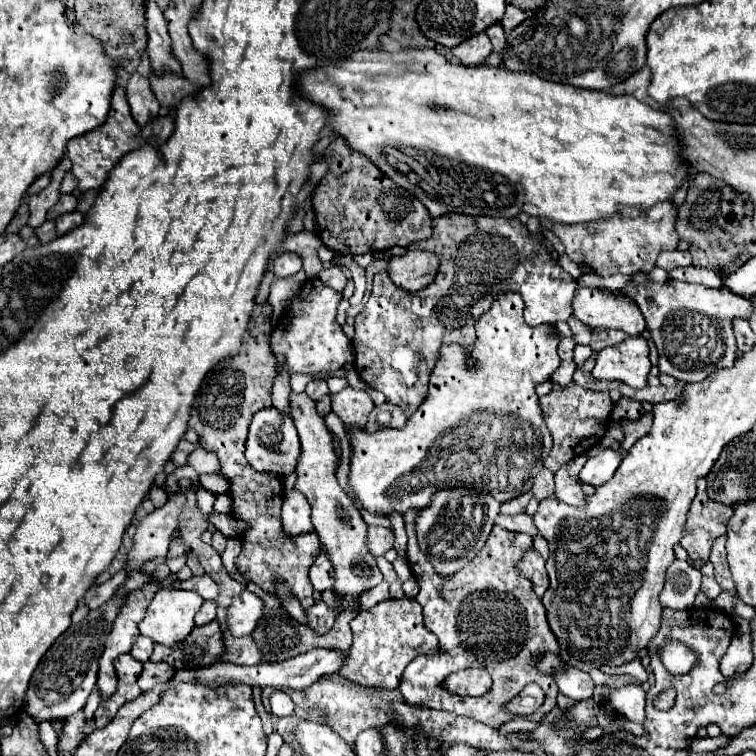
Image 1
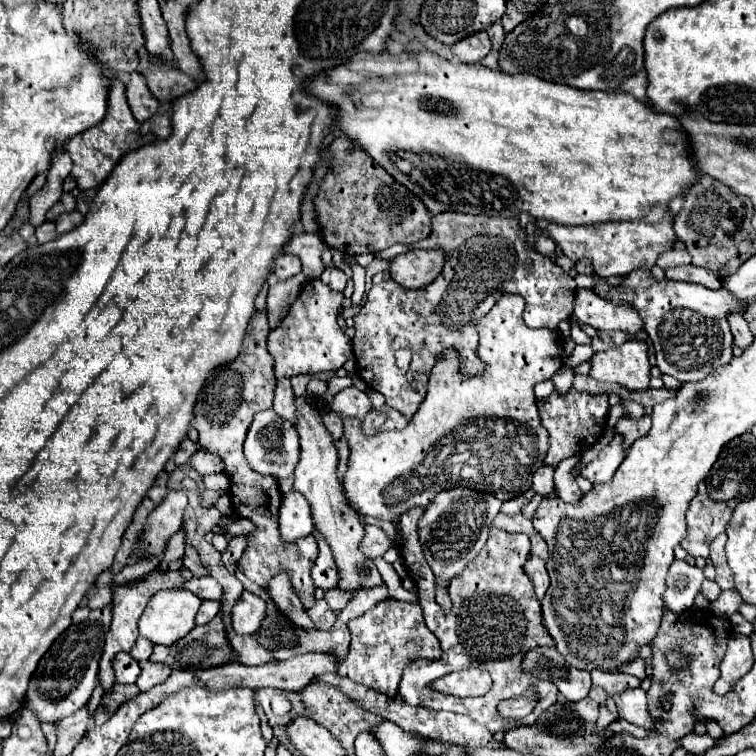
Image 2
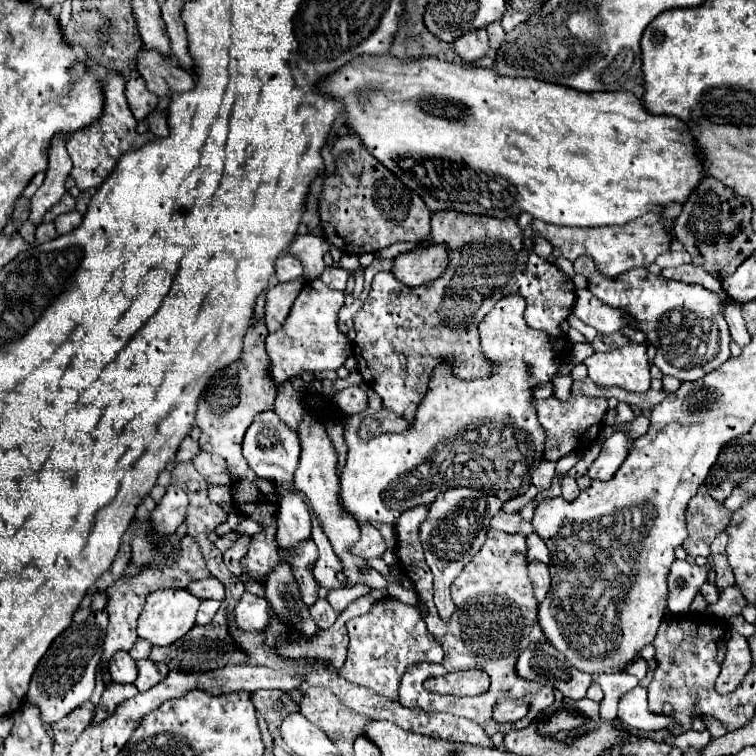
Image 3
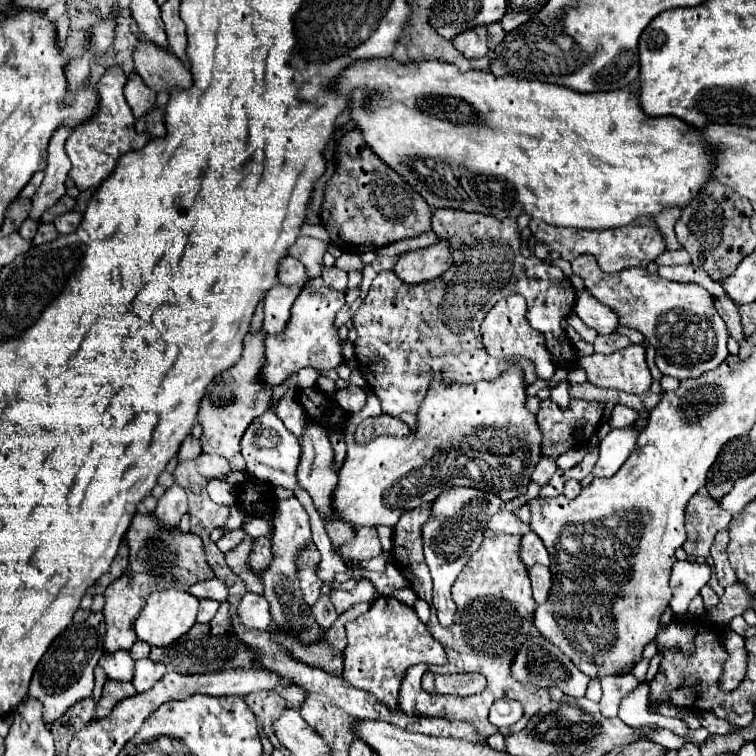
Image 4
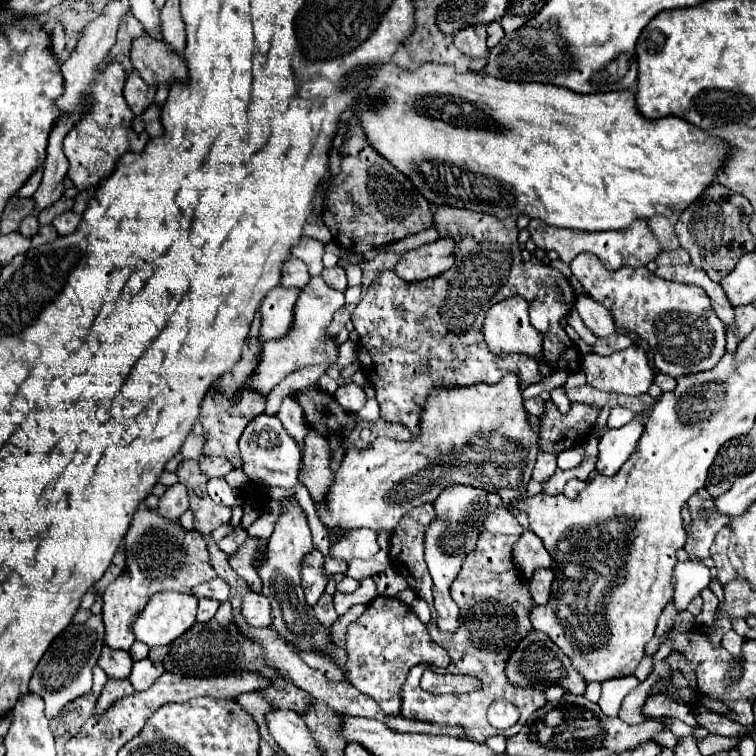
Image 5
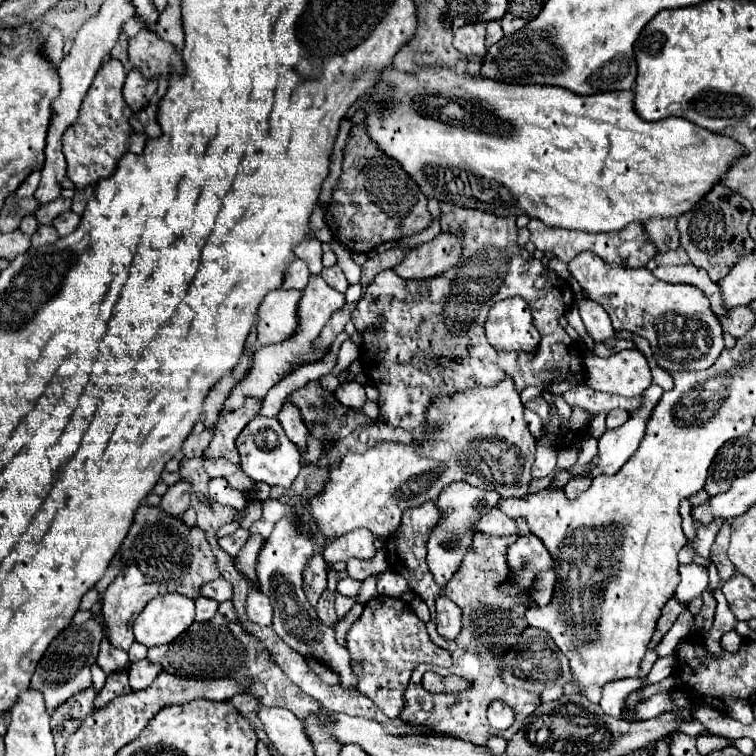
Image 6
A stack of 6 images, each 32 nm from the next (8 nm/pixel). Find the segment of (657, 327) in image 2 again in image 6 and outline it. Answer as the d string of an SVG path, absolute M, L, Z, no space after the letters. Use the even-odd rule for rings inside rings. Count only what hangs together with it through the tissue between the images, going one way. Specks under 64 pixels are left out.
M590 252L570 260L568 270L586 292L586 298L604 306L614 330L630 330L650 342L660 368L670 372L704 370L720 356L724 348L722 328L710 310L708 298L698 288L656 280L648 268L608 266Z

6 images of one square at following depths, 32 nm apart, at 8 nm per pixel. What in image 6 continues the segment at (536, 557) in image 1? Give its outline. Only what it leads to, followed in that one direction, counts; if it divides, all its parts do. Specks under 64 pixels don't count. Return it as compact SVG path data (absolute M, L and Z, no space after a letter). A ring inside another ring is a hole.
M554 570L538 574L538 578L534 582L534 598L536 598L538 606L548 606L552 602L556 580L558 580L558 576Z

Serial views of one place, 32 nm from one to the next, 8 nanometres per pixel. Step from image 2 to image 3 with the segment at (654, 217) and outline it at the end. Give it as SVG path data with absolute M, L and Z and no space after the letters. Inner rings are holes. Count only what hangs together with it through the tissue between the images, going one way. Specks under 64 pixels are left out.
M646 214L642 218L636 218L634 222L628 222L628 226L604 226L604 228L582 228L582 230L554 226L542 220L532 220L532 230L542 238L546 238L568 260L576 260L578 256L592 256L596 260L598 270L602 270L602 274L606 276L618 276L636 266L646 268L656 260L656 256L664 254L670 244L670 238L666 236L668 232L660 222L660 214Z

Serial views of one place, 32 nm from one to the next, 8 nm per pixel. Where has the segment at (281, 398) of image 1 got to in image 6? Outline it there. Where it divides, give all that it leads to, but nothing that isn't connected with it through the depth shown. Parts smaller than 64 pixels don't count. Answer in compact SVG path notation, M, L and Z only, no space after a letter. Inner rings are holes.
M286 402L286 404L282 406L280 414L278 414L278 420L280 420L280 424L282 424L286 436L290 438L290 442L294 442L294 444L298 446L300 454L306 456L306 438L308 438L308 430L306 430L306 426L304 426L300 414L298 414L298 408Z

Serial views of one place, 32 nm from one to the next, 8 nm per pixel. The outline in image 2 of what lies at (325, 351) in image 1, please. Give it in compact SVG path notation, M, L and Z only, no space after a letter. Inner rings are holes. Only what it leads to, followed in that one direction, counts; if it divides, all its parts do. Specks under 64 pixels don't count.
M320 278L306 280L300 296L290 306L288 316L268 336L268 350L274 358L274 376L292 378L298 374L316 374L324 370L338 370L352 358L352 340L338 326L338 312L344 294L330 290Z

